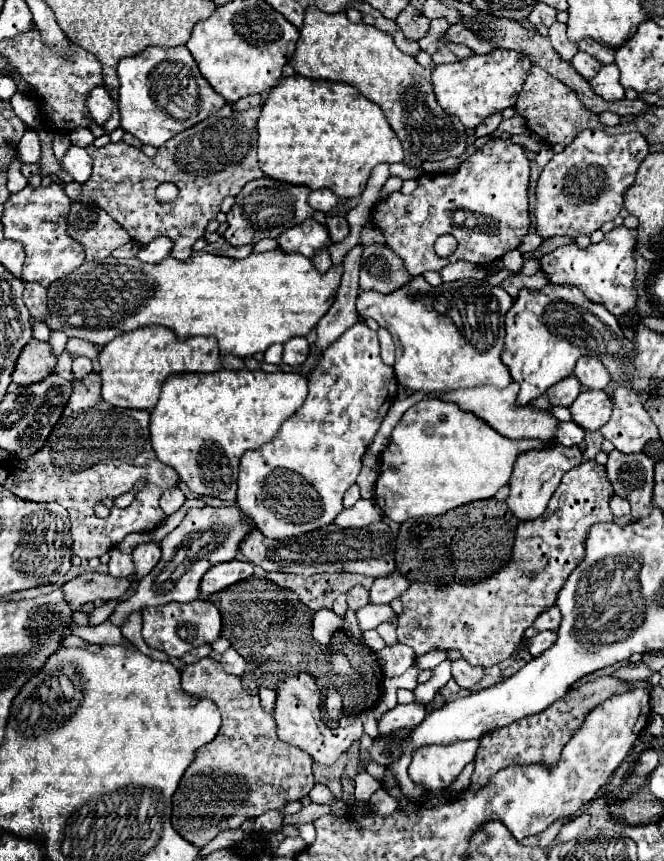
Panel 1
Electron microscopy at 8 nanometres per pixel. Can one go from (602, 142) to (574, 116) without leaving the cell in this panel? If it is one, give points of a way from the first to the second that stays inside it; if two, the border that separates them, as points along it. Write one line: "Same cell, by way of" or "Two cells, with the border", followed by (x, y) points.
Two cells, with the border (565, 146), (568, 146), (575, 139), (575, 136), (577, 136), (577, 134), (579, 134), (580, 131), (588, 129), (600, 129)

